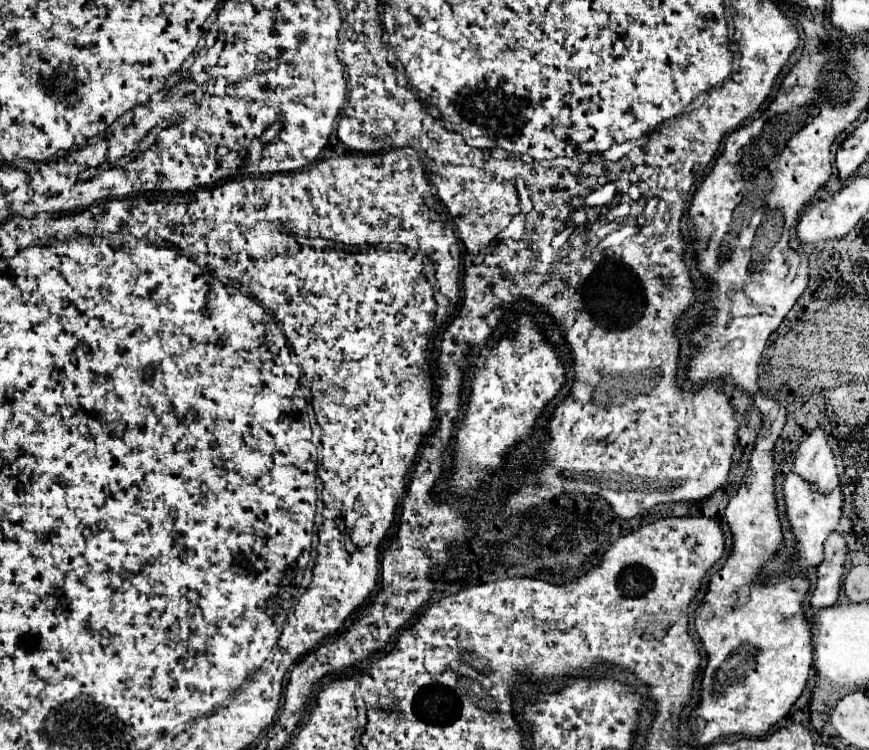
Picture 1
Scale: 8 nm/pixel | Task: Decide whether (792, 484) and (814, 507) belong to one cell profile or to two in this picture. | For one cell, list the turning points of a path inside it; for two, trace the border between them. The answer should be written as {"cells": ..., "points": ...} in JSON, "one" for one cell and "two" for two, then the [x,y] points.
{"cells":"one","points":[[813,508]]}

